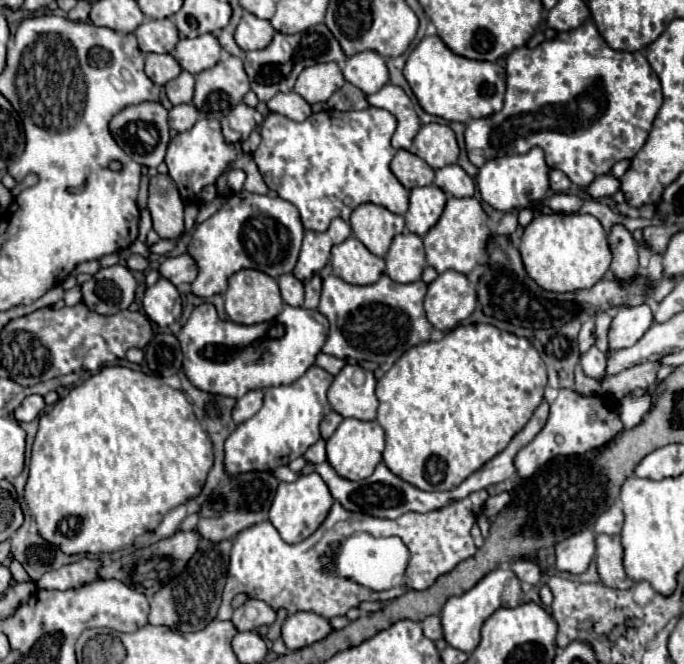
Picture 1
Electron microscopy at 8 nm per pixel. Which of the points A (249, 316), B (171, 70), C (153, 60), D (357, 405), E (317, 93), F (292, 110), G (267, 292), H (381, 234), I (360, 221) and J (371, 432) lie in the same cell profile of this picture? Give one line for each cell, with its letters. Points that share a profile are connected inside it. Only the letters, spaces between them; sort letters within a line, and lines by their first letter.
A G
B C
D
E
F
H I
J

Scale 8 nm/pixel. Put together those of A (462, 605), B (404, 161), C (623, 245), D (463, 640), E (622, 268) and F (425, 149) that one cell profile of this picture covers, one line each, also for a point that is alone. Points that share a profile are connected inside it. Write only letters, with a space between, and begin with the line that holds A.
A D
B
C E
F

